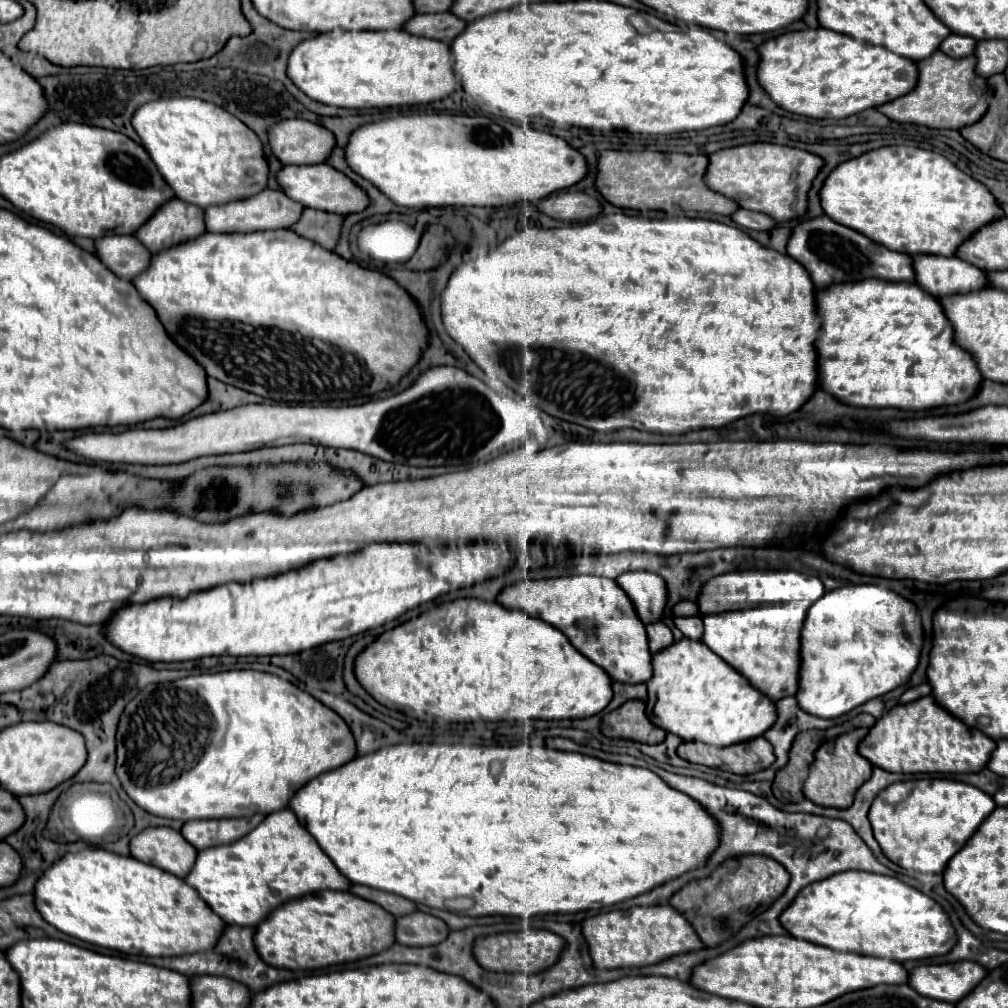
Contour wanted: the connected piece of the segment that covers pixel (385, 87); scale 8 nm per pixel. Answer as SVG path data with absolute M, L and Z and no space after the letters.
M402 29L390 31L330 31L300 41L292 47L286 63L288 79L310 99L348 109L396 107L396 105L422 105L448 97L454 87L454 73L450 71L450 49L442 41L406 35Z

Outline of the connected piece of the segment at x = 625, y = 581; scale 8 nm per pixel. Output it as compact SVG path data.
M634 571L620 575L616 583L626 591L626 595L630 595L638 617L646 625L662 621L668 603L668 589L666 581L660 575L648 571Z

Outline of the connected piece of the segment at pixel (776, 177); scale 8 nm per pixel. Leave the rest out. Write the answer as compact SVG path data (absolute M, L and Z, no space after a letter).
M748 143L748 145L728 147L728 149L720 149L716 153L710 153L708 167L704 173L704 183L712 191L736 201L738 207L742 207L742 209L764 213L764 215L772 217L774 221L790 221L790 219L806 213L806 193L808 193L810 183L816 177L820 167L822 167L822 159L818 155L808 153L808 151L784 147L784 145L774 145L774 143Z

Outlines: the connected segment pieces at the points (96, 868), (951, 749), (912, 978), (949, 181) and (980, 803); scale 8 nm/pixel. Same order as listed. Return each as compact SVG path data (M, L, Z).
M92 847L66 853L40 875L34 885L34 907L44 921L70 937L142 957L206 951L224 927L176 875Z
M922 697L914 703L896 705L890 709L882 719L876 721L876 725L870 729L864 741L860 741L860 755L866 757L874 767L882 767L884 771L900 773L980 773L996 749L996 741L986 737L982 731L974 727L966 727L964 721L948 713L944 707L940 707L932 697Z
M956 961L942 965L920 965L908 975L910 987L930 999L956 1003L968 995L986 975L986 969L974 961Z
M910 145L880 147L834 167L818 191L824 213L894 251L950 257L982 225L1004 213L992 193L946 157Z
M916 779L916 781L900 781L882 789L870 807L870 823L876 841L880 843L884 855L892 863L922 873L942 873L946 863L966 845L966 841L976 833L980 823L994 809L996 809L994 799L972 785L950 779Z

